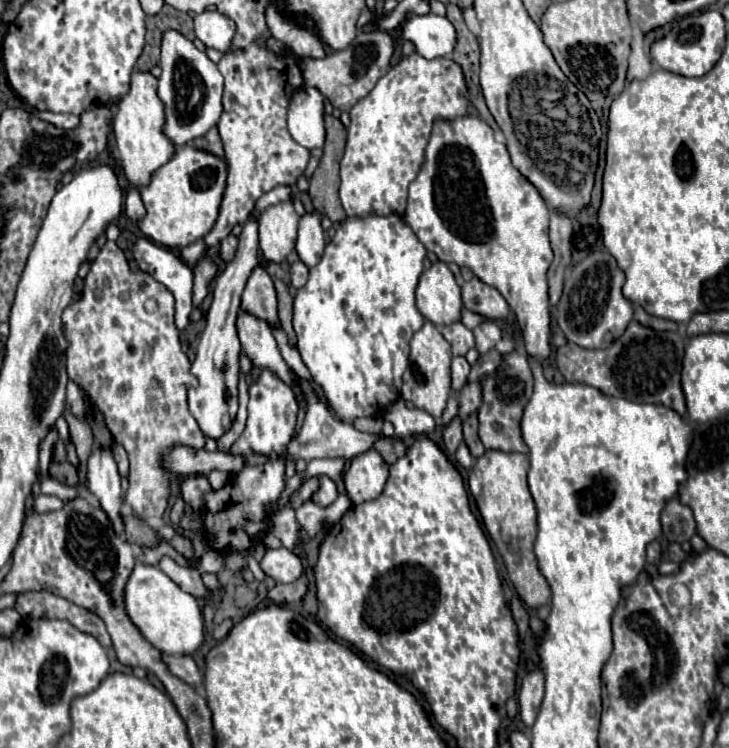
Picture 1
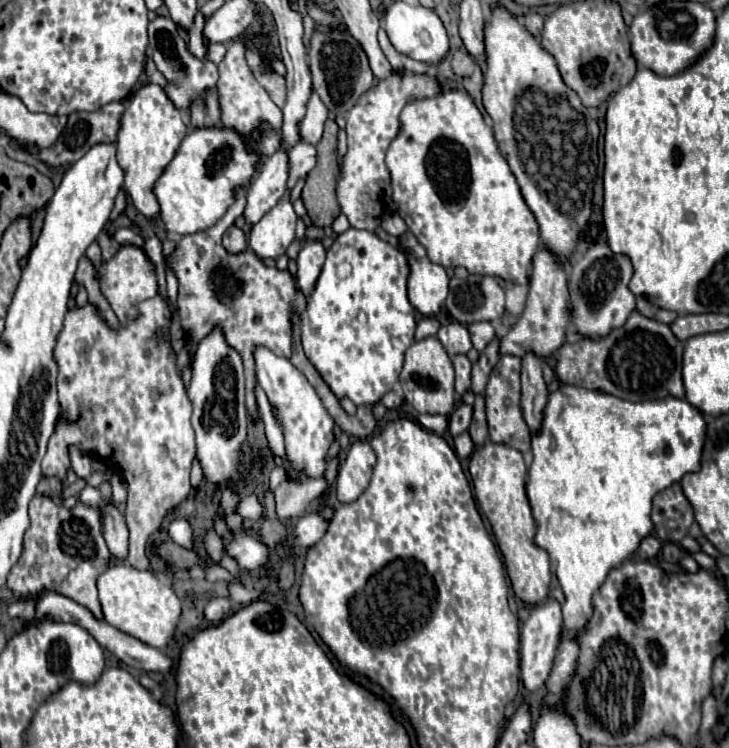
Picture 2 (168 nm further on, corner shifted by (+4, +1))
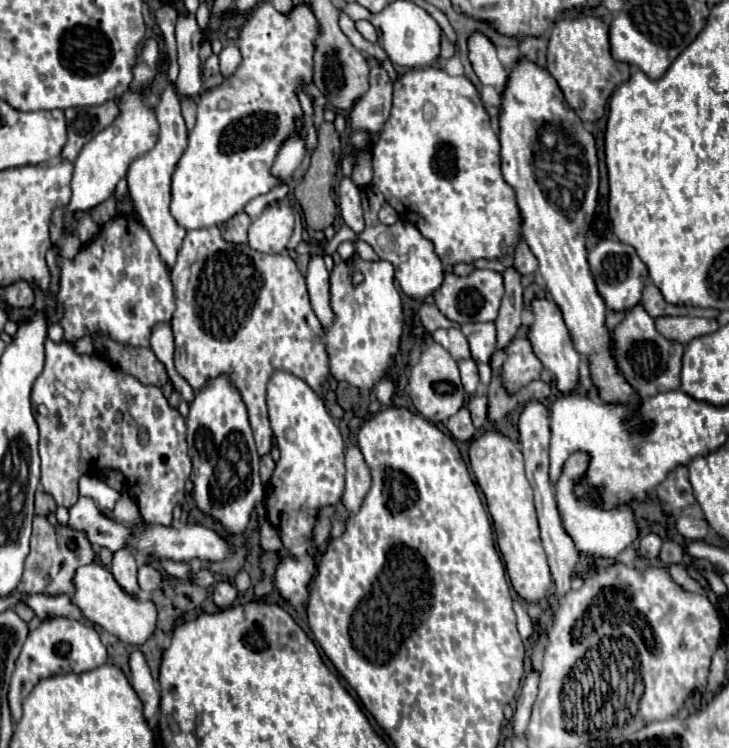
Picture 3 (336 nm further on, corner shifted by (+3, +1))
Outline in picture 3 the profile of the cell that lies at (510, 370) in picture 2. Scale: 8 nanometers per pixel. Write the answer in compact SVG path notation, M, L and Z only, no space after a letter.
M514 338L514 342L506 346L506 362L502 366L500 380L508 394L516 394L532 380L538 380L540 370L542 364L530 350L530 342L526 342L526 338Z

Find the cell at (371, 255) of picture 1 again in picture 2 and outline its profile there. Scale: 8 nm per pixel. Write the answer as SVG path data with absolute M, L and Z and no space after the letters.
M349 228L339 234L329 248L317 286L309 296L305 312L301 314L301 340L307 358L337 398L347 396L357 406L377 404L381 396L393 390L399 380L403 354L413 344L415 334L415 310L407 298L407 276L409 266L405 254L377 238L373 232Z

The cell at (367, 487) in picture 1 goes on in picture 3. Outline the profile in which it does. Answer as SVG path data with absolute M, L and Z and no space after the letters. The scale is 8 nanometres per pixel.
M358 446L346 450L346 486L342 494L342 504L348 512L358 512L364 496L370 490L370 470Z

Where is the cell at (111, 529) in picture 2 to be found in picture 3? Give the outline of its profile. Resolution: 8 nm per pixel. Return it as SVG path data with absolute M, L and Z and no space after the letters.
M124 546L124 548L120 548L120 550L114 552L112 564L110 564L110 572L114 574L116 582L124 590L130 590L132 594L138 594L136 570L138 570L138 560L136 560L134 552L128 546Z

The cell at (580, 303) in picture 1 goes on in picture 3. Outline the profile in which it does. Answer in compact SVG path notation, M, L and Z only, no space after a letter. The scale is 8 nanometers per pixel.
M602 240L588 252L588 264L592 278L596 282L598 294L602 296L604 304L612 312L628 312L640 302L640 294L646 282L646 266L638 258L636 250L628 244L622 244L618 240Z

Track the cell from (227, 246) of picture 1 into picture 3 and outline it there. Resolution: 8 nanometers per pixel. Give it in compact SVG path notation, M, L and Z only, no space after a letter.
M240 212L222 224L222 238L232 244L246 244L248 228L250 228L250 218L246 212Z

